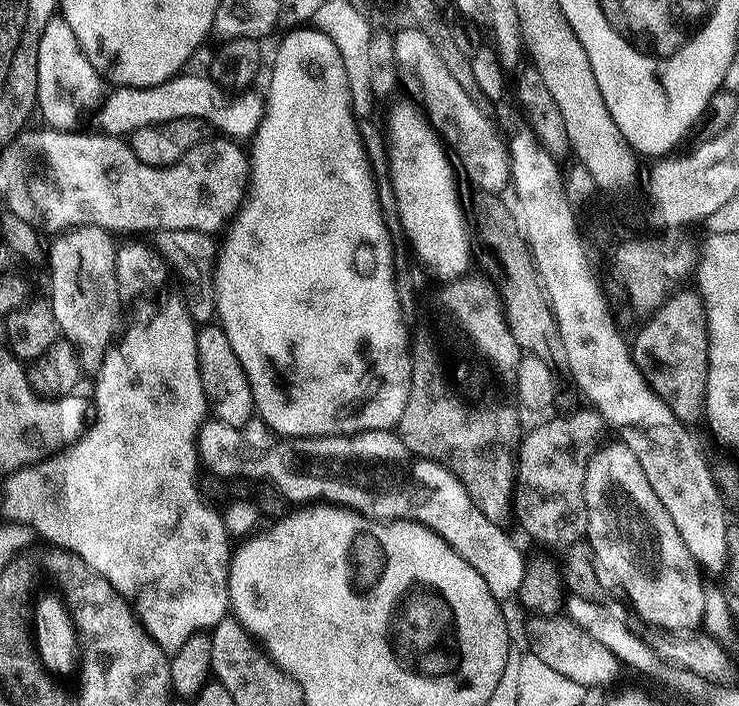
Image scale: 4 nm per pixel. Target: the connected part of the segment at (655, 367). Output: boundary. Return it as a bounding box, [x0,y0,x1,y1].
[630,290,708,426]

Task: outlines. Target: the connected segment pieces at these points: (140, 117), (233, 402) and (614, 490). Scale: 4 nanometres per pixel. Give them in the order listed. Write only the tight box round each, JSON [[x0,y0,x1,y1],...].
[[99,75,264,142],[196,323,256,428],[586,442,706,634]]

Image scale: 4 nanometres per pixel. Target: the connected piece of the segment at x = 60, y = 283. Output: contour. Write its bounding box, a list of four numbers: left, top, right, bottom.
[46,226,120,373]

